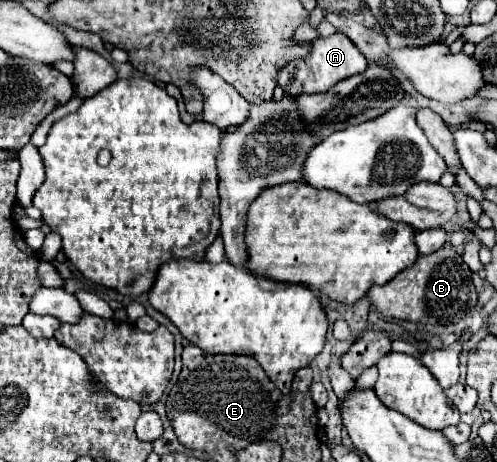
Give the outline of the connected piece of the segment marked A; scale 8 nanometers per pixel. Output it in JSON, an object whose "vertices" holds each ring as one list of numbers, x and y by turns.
{"vertices":[[334,33,312,41,310,57,304,57,286,65,286,69,282,69,280,73,280,85,284,87,286,95,294,95,294,97,302,93,322,93,334,87,338,81,350,77,352,73,362,73,362,71,364,71,364,55,344,33]]}

